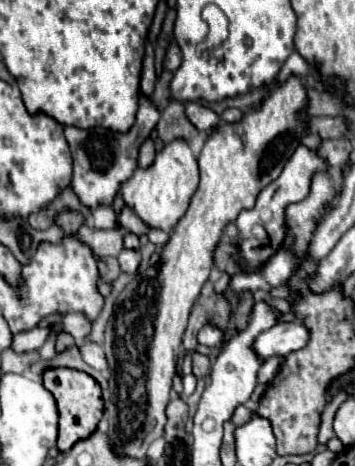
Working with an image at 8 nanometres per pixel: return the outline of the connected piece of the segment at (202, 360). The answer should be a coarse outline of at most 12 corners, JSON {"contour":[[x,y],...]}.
{"contour":[[195,352],[193,374],[197,378],[207,378],[211,370],[209,358]]}

